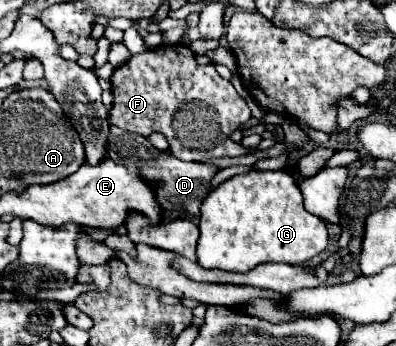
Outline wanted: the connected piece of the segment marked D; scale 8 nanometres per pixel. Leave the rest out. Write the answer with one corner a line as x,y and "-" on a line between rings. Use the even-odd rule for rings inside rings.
110,124
110,138
108,138
108,146
106,146
106,156
110,160
114,160
114,162
124,164
130,172
142,174
150,184
154,184
156,190
158,190
160,204
162,204
164,210
184,208
186,214
190,214
190,216
198,216
200,202
206,198
210,180
218,172
218,168
216,166
210,166
210,164
182,162
182,160
178,160
174,156
166,156
160,150
156,150
148,142
148,138
144,138
140,134
124,132
124,130
116,128
114,124

